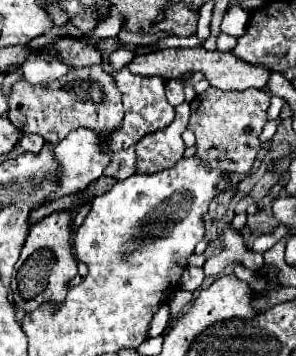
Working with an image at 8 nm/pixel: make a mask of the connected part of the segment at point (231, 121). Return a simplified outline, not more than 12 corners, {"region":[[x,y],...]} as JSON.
{"region":[[210,87],[192,101],[196,155],[250,173],[270,93]]}

